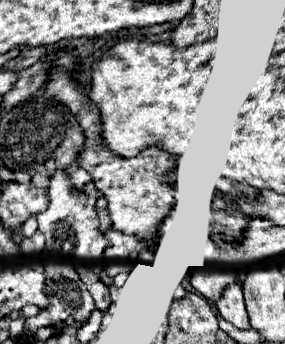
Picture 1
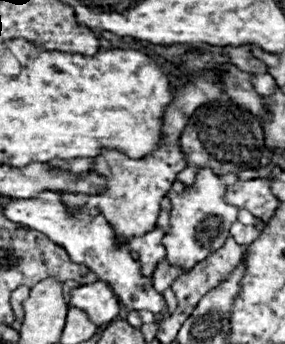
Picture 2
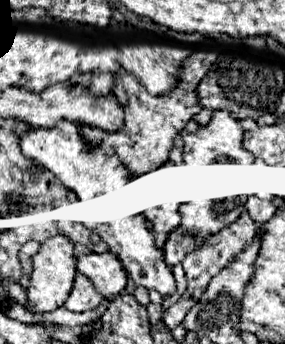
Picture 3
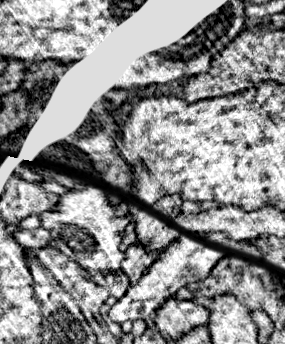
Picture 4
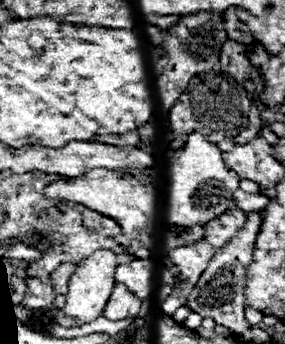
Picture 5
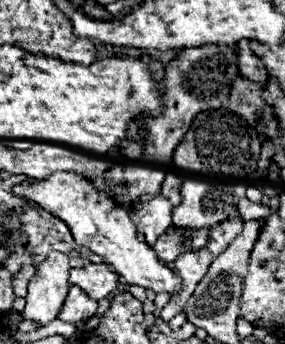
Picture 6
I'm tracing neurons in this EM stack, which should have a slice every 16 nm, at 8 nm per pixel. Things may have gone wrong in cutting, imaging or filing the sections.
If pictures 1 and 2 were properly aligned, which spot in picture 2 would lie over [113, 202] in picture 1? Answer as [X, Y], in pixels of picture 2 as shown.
[153, 204]

